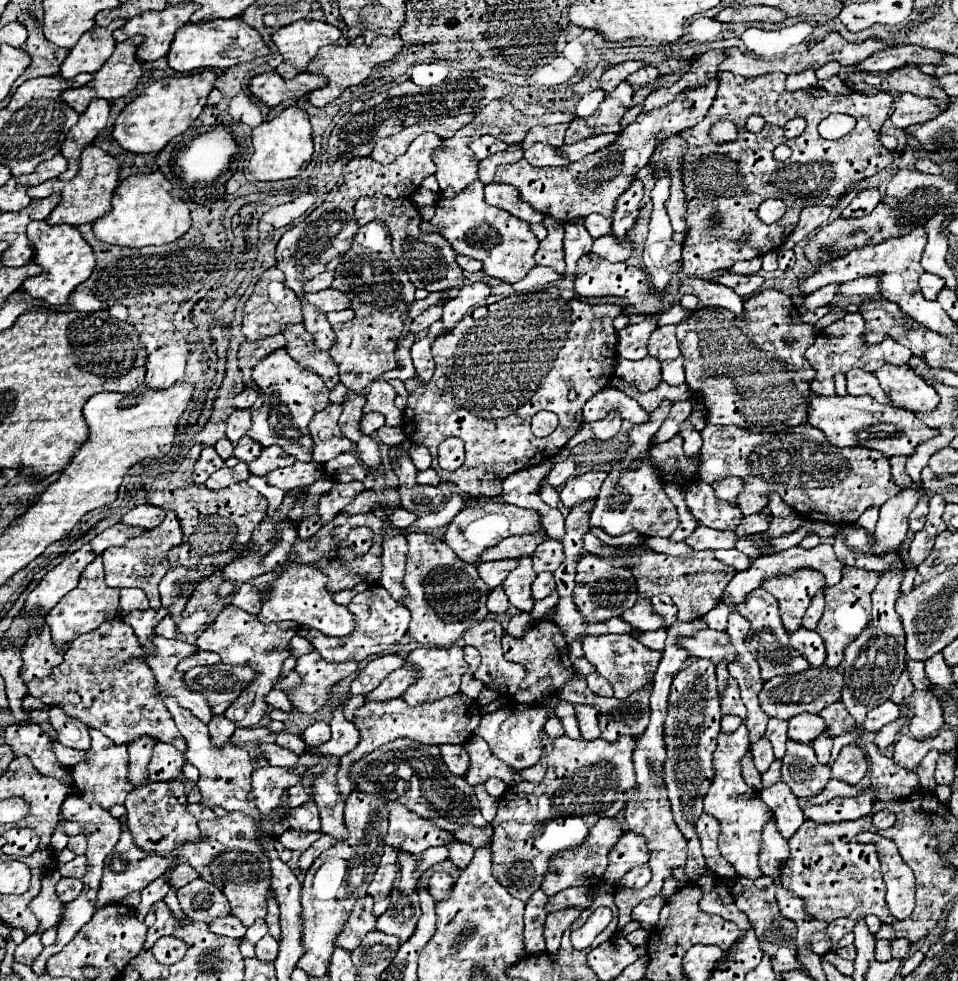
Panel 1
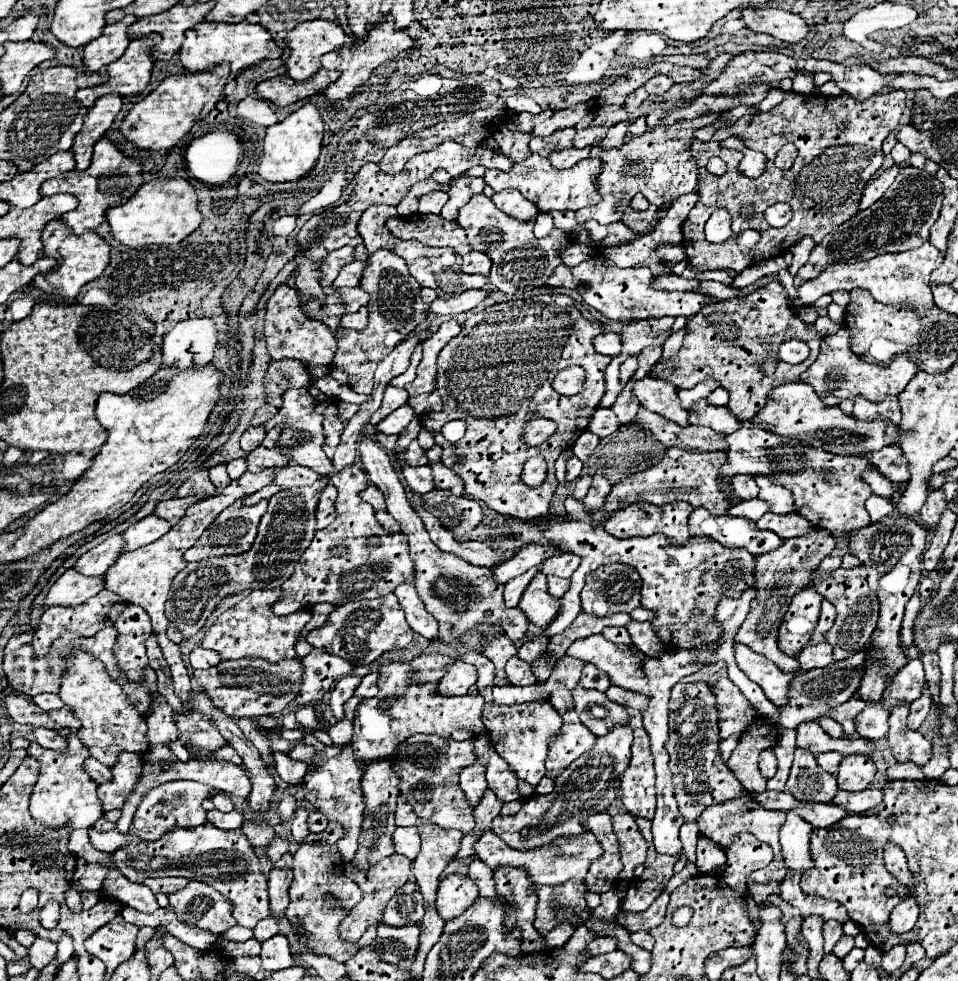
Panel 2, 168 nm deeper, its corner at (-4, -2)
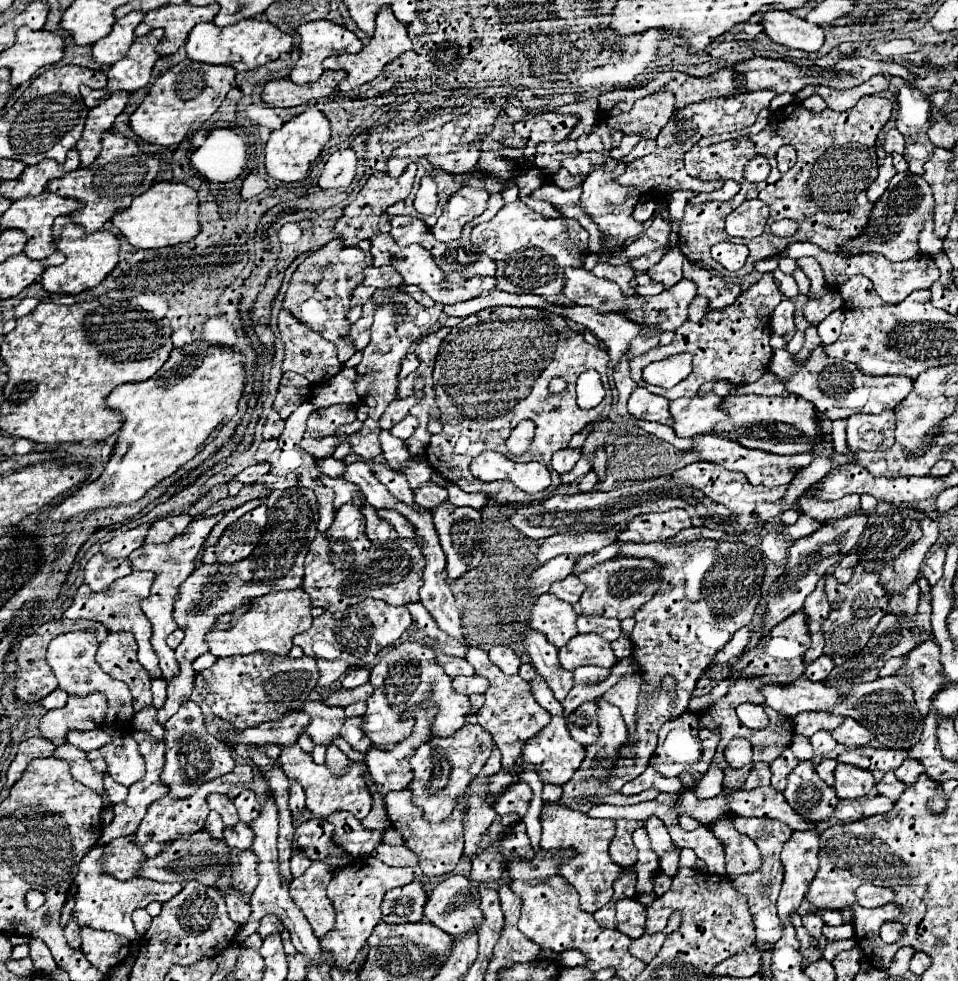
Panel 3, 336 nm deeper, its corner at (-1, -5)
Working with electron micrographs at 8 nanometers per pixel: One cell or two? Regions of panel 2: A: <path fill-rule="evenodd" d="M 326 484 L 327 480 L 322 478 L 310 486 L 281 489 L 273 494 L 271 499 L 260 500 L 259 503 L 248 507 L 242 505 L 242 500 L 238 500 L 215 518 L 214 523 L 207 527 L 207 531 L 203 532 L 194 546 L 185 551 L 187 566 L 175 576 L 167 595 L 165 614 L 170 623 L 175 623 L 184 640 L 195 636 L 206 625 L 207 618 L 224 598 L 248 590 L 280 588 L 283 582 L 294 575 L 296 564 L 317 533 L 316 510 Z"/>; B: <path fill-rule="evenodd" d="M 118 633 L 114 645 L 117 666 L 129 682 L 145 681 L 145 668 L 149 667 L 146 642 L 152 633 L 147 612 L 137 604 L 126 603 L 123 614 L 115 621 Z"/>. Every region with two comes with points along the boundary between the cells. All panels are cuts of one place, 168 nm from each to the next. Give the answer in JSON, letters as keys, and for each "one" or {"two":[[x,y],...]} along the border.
{"A":{"two":[[268,500],[266,511],[259,521],[256,535],[246,552],[214,556],[188,563]]},"B":"one"}

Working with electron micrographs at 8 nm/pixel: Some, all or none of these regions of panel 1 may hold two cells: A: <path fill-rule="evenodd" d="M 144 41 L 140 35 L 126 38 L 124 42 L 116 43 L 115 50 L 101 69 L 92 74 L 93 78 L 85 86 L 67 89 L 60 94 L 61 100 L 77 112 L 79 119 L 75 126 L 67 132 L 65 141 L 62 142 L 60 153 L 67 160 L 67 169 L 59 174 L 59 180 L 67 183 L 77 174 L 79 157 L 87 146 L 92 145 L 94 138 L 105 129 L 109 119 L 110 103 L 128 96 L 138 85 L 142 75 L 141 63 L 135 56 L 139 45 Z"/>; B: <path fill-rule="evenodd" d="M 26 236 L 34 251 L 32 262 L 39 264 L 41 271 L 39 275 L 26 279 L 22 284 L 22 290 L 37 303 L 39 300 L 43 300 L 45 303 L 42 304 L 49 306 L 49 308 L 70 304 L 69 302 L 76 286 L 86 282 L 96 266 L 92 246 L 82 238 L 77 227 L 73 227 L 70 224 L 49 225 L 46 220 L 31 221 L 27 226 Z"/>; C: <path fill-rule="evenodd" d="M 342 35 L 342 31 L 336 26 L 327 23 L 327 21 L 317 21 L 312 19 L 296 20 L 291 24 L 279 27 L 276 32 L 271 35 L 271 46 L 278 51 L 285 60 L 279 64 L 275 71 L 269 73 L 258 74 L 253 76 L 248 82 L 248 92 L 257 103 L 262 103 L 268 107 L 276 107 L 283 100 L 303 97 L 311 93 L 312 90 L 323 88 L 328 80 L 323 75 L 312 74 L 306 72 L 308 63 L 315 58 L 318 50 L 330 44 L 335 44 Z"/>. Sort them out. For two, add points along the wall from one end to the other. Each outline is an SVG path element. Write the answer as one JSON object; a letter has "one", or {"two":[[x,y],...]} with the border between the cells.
{"A":{"two":[[109,103],[103,98],[96,97],[80,115]]},"B":"one","C":{"two":[[275,71],[286,78],[290,78],[303,70],[305,71]]}}

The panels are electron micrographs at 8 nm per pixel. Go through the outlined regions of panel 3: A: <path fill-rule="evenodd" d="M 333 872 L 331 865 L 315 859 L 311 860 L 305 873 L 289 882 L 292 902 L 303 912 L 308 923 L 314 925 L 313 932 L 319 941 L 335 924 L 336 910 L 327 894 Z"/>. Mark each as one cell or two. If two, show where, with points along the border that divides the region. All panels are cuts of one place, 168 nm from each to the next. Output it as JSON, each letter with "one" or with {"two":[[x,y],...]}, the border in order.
{"A":"one"}

